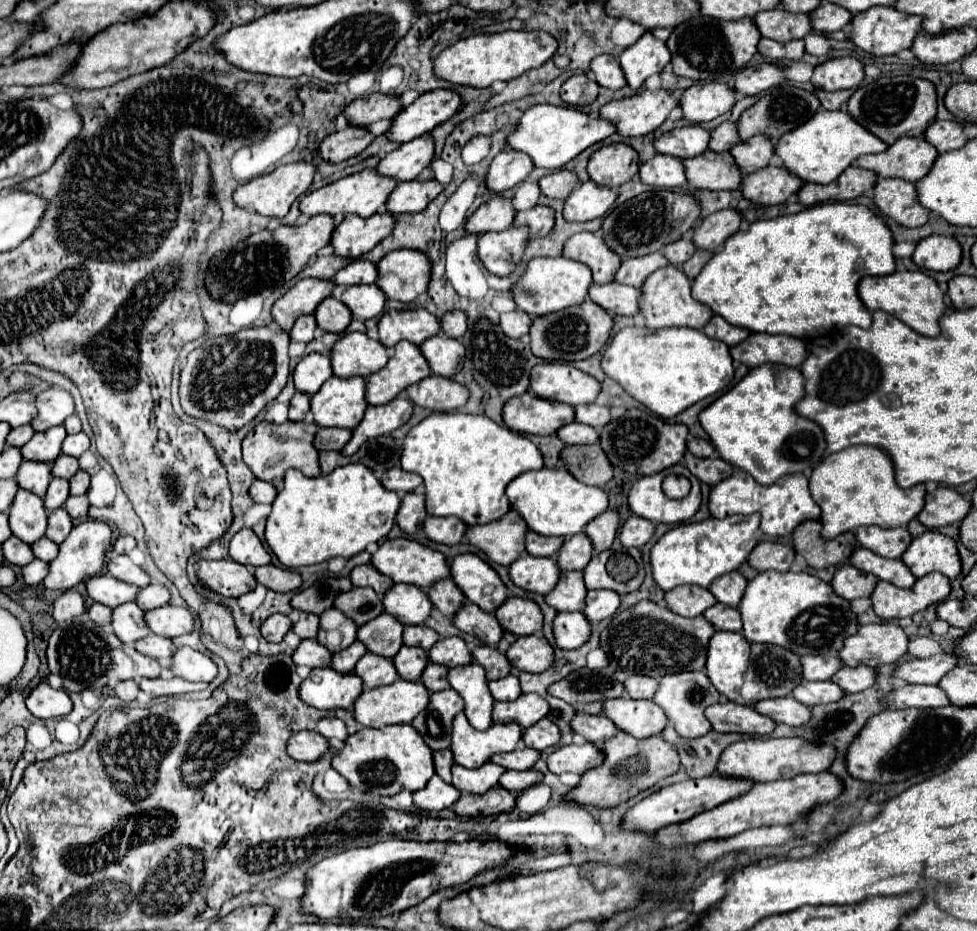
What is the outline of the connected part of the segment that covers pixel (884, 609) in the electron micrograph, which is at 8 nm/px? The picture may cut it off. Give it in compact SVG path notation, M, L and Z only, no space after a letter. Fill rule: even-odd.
M929 573L917 579L909 589L897 589L887 581L879 581L871 595L871 601L873 611L879 619L901 619L933 603L945 601L949 591L949 579L943 573Z

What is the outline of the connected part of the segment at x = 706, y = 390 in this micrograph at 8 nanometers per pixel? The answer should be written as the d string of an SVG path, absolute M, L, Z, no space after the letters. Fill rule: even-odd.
M625 327L613 337L611 345L607 347L601 359L601 369L607 377L617 381L633 399L665 419L675 417L699 399L721 391L733 379L733 359L729 357L729 347L721 345L719 341L709 341L709 337L705 337L705 333L697 329L685 327L669 327L657 331L649 331L645 327Z

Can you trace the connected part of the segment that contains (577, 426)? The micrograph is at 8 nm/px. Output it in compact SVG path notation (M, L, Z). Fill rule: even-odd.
M569 423L557 429L557 437L567 443L567 445L589 445L589 443L597 443L597 429L581 425L581 423Z

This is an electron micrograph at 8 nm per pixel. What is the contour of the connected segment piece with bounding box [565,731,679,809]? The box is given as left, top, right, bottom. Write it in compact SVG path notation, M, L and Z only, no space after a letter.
M619 731L615 737L605 741L599 749L605 755L603 763L595 769L585 771L579 785L565 795L565 801L573 801L583 807L593 805L599 809L617 807L629 801L631 797L635 797L637 793L651 789L659 779L669 777L679 769L677 751L667 741L661 741L659 735L649 739L635 739L629 733Z

